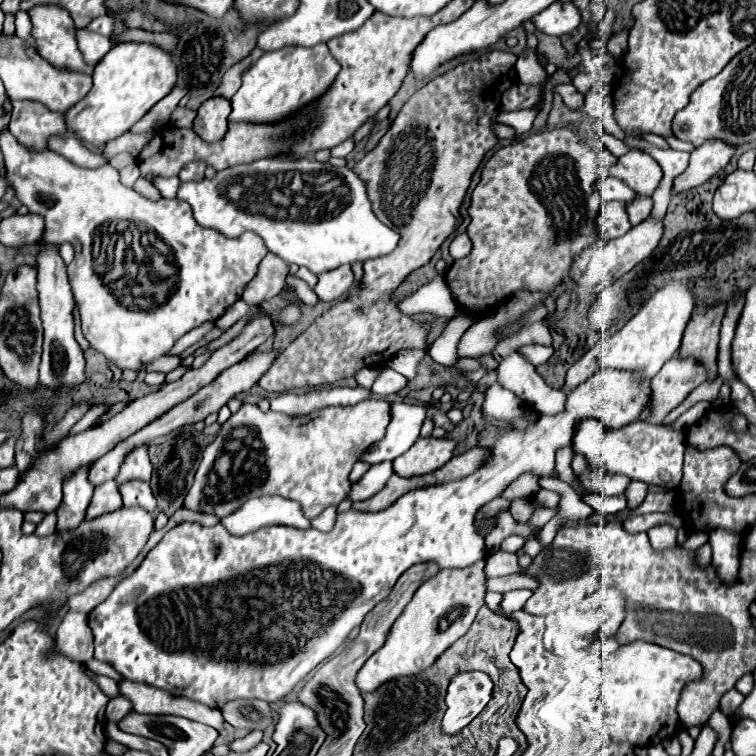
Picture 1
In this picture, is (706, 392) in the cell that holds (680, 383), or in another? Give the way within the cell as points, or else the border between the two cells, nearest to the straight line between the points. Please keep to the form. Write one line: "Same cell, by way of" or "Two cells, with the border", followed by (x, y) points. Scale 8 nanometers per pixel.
Two cells, with the border (662, 424), (666, 419), (666, 416), (678, 405), (680, 405), (694, 389), (696, 389), (702, 383), (704, 383), (707, 379)

